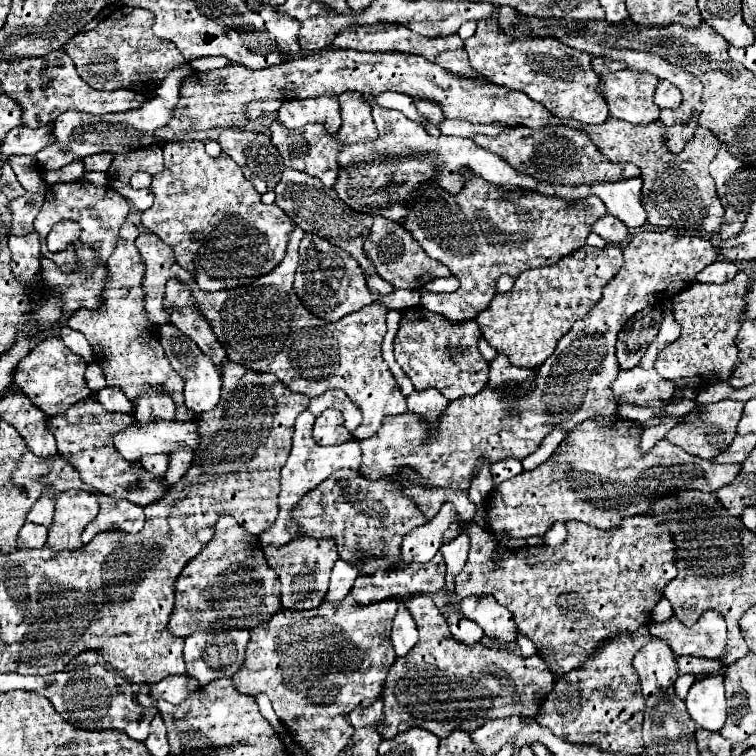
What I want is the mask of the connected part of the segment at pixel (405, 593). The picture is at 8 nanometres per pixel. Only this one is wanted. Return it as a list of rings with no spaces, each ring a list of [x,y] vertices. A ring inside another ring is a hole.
[[[437,553],[425,565],[407,565],[407,567],[399,567],[399,569],[391,569],[391,571],[377,571],[373,577],[357,577],[351,597],[355,601],[361,601],[361,605],[369,605],[369,603],[391,599],[391,597],[411,597],[411,595],[419,595],[419,593],[429,595],[429,593],[437,593],[445,587],[445,585],[437,585],[437,581],[443,581],[443,579],[445,579],[445,561]]]

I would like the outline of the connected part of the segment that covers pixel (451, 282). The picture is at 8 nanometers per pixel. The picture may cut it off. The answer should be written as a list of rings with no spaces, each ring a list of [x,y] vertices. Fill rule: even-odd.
[[[451,275],[447,279],[435,279],[435,281],[429,281],[427,285],[421,287],[421,293],[423,291],[429,291],[429,293],[451,293],[455,291],[459,285],[457,285],[457,279]]]

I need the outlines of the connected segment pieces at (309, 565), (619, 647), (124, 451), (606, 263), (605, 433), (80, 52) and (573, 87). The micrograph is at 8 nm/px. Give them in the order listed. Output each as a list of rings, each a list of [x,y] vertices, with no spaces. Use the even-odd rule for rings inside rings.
[[[299,537],[297,541],[285,545],[285,549],[263,549],[263,553],[269,567],[275,569],[275,573],[279,575],[281,607],[291,611],[303,611],[315,609],[323,603],[331,569],[339,559],[337,545],[333,545],[333,541],[315,541],[313,537]]]
[[[641,625],[635,633],[617,637],[617,641],[607,641],[581,669],[557,679],[555,687],[539,707],[535,721],[573,745],[597,745],[605,753],[643,753],[641,723],[645,715],[645,699],[641,695],[637,671],[633,669],[633,657],[647,641],[647,625]]]
[[[153,421],[153,425],[133,423],[127,431],[117,433],[113,443],[127,461],[137,461],[145,453],[173,453],[179,447],[197,451],[201,435],[195,421]]]
[[[585,245],[551,267],[529,269],[517,277],[511,293],[497,293],[493,305],[479,313],[481,335],[491,347],[507,355],[513,365],[535,369],[555,351],[557,341],[569,333],[573,323],[593,309],[603,287],[619,273],[621,265],[623,253],[617,245],[607,245],[605,249]]]
[[[619,415],[613,417],[601,417],[601,421],[591,419],[583,421],[567,433],[565,441],[557,447],[557,453],[539,465],[533,471],[523,471],[517,477],[503,481],[499,487],[493,489],[489,495],[489,527],[495,533],[509,533],[515,539],[527,539],[533,535],[545,535],[545,531],[561,521],[583,521],[593,527],[611,529],[613,525],[619,525],[623,517],[629,515],[641,515],[649,511],[649,499],[655,497],[655,493],[669,493],[669,491],[685,491],[685,489],[699,489],[699,491],[717,491],[729,481],[733,481],[739,473],[739,465],[717,465],[713,461],[705,461],[699,457],[689,455],[677,445],[671,445],[669,441],[659,441],[657,447],[651,451],[641,451],[639,447],[639,427],[629,425],[627,419],[621,419]]]
[[[123,6],[115,10],[89,33],[77,33],[63,49],[73,59],[79,77],[83,77],[97,91],[133,89],[149,93],[159,87],[169,71],[183,65],[179,49],[165,39],[153,35],[153,13],[141,8]]]
[[[481,19],[477,25],[477,33],[465,41],[465,49],[469,53],[471,67],[477,73],[487,77],[495,85],[503,85],[513,91],[523,91],[533,101],[539,101],[541,105],[545,105],[545,109],[549,109],[549,113],[555,117],[571,117],[571,119],[577,119],[581,123],[591,123],[591,125],[605,123],[609,117],[609,111],[605,109],[605,101],[601,101],[601,97],[597,97],[597,93],[593,93],[593,85],[597,85],[599,75],[593,73],[591,57],[587,53],[569,49],[569,47],[565,47],[565,43],[561,43],[553,37],[511,37],[511,35],[505,35],[499,29],[495,19]]]

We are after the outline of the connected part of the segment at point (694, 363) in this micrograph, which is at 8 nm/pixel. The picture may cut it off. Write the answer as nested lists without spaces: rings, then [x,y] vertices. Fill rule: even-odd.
[[[737,273],[733,281],[723,285],[691,283],[685,291],[673,297],[673,313],[681,323],[681,337],[675,343],[663,347],[655,361],[655,369],[669,381],[677,381],[677,387],[703,389],[719,381],[729,381],[729,373],[737,363],[739,349],[733,345],[741,327],[745,311],[745,293],[749,289],[749,277]]]

